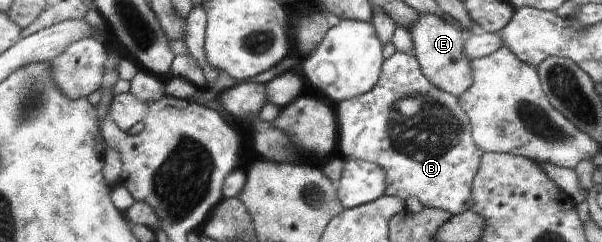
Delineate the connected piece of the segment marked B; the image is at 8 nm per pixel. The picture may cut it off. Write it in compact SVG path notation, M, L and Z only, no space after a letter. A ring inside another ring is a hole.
M398 50L388 59L384 60L383 74L380 75L379 81L376 82L374 89L367 91L358 98L352 98L335 105L334 111L337 118L337 145L344 159L355 159L377 163L382 167L383 172L387 175L386 195L396 196L406 200L408 197L418 197L424 206L447 211L448 213L459 214L468 209L471 197L471 185L475 179L475 175L482 165L483 151L474 140L474 132L472 131L471 120L464 113L463 106L459 99L436 87L426 76L419 64L419 60L415 55L399 52Z

